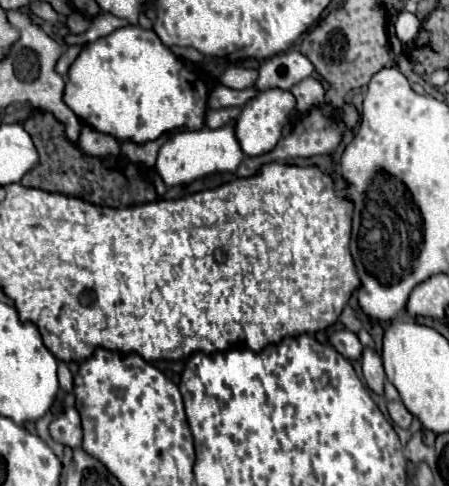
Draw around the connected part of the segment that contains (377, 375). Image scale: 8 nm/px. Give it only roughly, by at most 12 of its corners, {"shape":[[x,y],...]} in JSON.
{"shape":[[365,348],[363,376],[375,394],[383,396],[387,376],[379,354]]}

